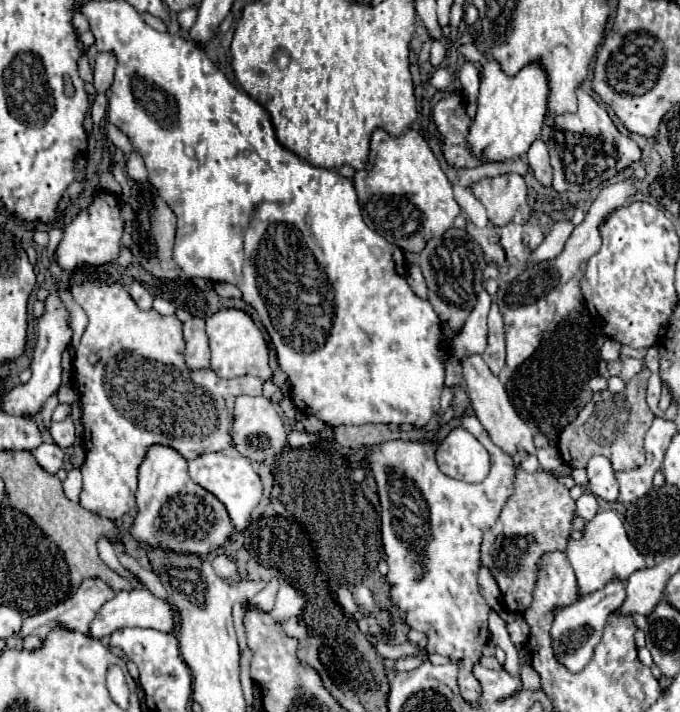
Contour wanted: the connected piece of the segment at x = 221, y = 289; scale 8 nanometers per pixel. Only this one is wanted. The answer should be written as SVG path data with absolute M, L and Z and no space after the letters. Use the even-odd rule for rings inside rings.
M216 283L214 289L216 289L216 293L220 297L234 297L234 299L242 297L242 291L236 285L232 285L232 283Z

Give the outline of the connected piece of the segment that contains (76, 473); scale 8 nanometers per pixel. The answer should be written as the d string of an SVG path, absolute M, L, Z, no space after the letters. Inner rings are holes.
M70 469L68 479L64 481L66 497L78 497L82 493L82 473L80 469Z

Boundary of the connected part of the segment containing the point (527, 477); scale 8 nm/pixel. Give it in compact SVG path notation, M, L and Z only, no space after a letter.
M518 464L514 476L512 497L506 501L496 525L484 535L482 563L492 571L502 593L504 607L512 613L524 613L532 601L536 563L546 551L566 549L572 535L576 505L568 487L544 471L524 473Z

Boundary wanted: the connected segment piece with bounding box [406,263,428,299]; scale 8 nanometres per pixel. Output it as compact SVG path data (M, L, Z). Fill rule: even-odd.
M414 263L414 265L410 265L410 271L408 271L408 283L410 283L410 287L416 291L416 295L418 297L422 297L422 299L426 299L428 297L428 287L426 287L426 279L424 279L424 275L422 275L422 271L420 271L420 267Z

